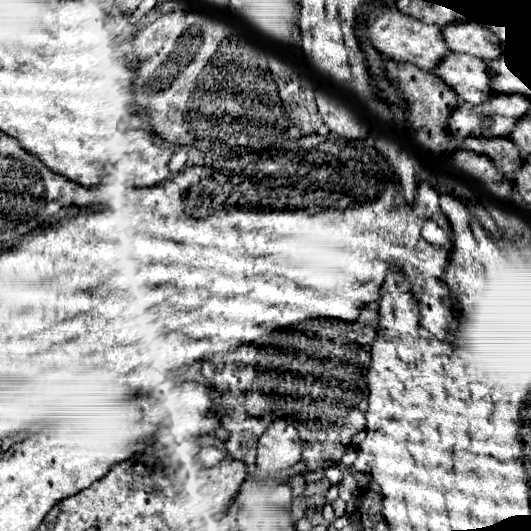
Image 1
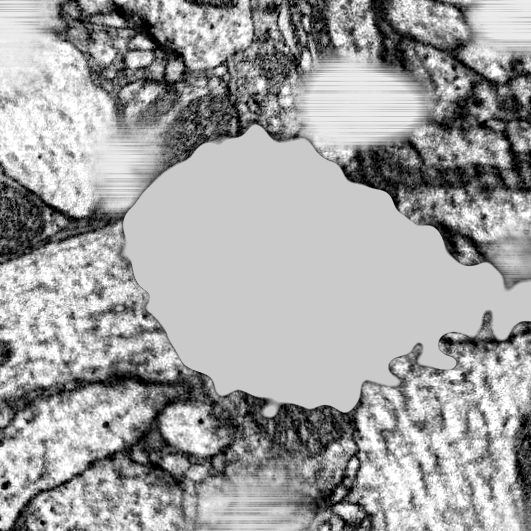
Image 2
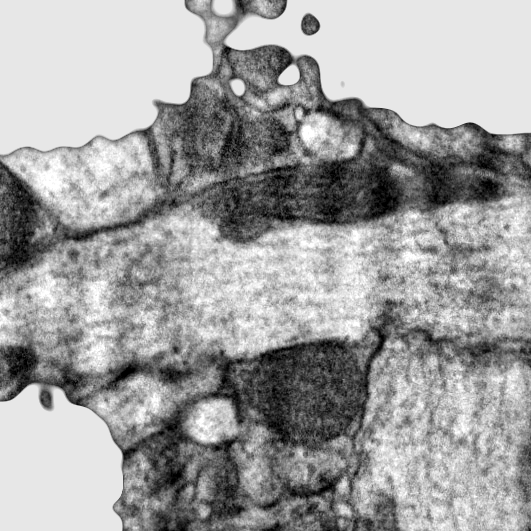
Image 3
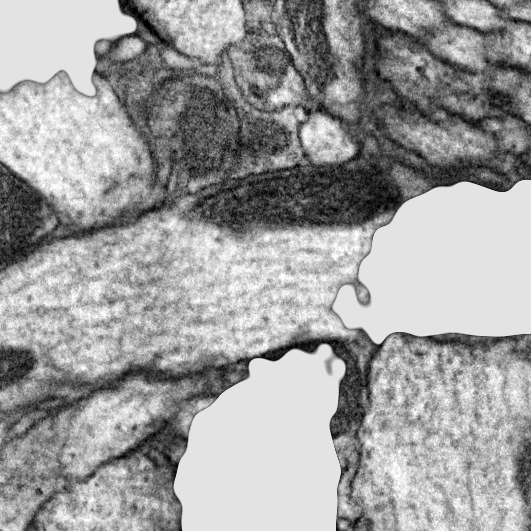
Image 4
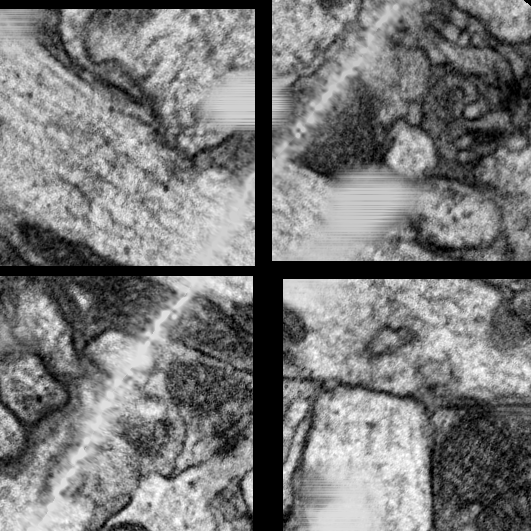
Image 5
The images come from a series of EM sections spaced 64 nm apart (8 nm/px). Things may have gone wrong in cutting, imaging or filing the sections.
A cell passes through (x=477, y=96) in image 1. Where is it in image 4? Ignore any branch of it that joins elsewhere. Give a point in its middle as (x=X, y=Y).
(x=468, y=50)

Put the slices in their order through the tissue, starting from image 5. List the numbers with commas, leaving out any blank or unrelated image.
5, 3, 4, 2, 1

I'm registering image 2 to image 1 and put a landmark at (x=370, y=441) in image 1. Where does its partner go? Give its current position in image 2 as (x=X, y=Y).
(x=363, y=464)

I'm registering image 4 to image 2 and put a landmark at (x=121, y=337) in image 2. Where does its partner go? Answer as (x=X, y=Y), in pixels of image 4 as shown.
(x=132, y=343)

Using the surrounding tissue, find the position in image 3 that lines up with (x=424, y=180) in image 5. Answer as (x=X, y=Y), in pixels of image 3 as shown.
(x=188, y=411)

